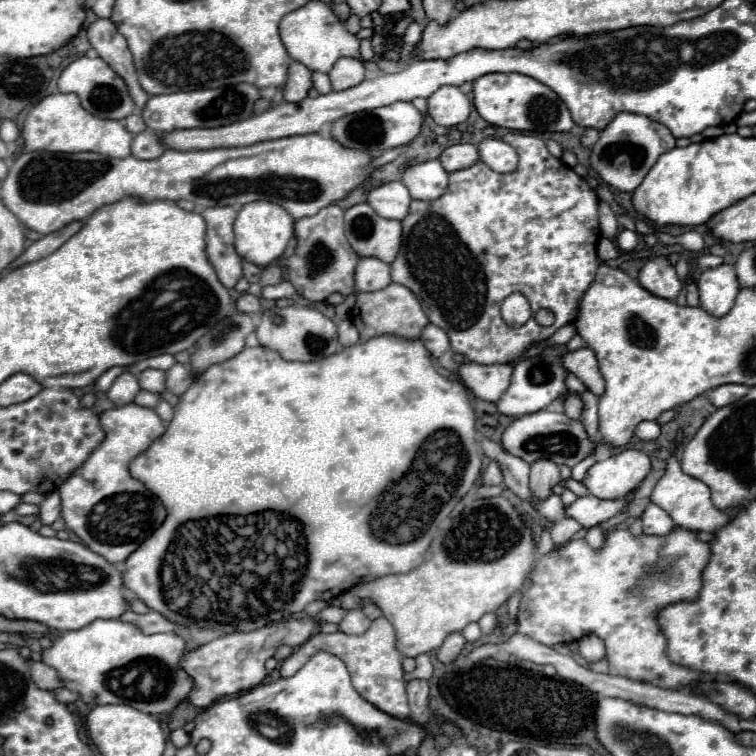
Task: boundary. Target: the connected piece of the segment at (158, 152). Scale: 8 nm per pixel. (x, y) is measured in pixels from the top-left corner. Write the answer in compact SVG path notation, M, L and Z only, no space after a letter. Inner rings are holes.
M144 130L144 132L140 132L140 134L134 136L132 154L134 154L136 158L152 160L152 158L162 156L164 150L166 150L166 146L160 142L158 134L154 134L154 132L150 132L150 130Z

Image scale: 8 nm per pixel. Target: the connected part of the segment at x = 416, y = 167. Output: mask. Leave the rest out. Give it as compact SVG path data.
M428 160L412 164L402 174L404 186L416 200L436 200L448 188L448 172L438 164L438 160Z

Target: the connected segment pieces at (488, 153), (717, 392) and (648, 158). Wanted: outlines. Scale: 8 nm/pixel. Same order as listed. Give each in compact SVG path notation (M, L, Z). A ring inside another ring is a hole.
M486 138L478 144L480 160L494 172L514 172L518 166L518 154L510 144L500 138Z
M726 384L726 386L718 386L710 392L710 402L716 408L724 408L726 404L734 404L734 400L740 400L742 396L746 396L748 386L742 384Z
M622 112L608 124L608 128L604 128L600 132L598 142L592 148L590 164L606 184L610 184L622 192L634 192L638 188L638 184L644 180L646 172L658 160L658 156L662 152L672 150L674 146L676 146L676 140L666 126L662 126L646 116L640 116L640 114ZM622 138L624 138L624 146L622 146Z

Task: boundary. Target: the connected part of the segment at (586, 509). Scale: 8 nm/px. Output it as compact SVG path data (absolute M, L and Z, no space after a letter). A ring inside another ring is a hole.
M630 494L614 500L600 500L596 496L582 496L572 506L566 508L566 512L576 518L584 528L592 528L616 514L620 514L628 506Z

